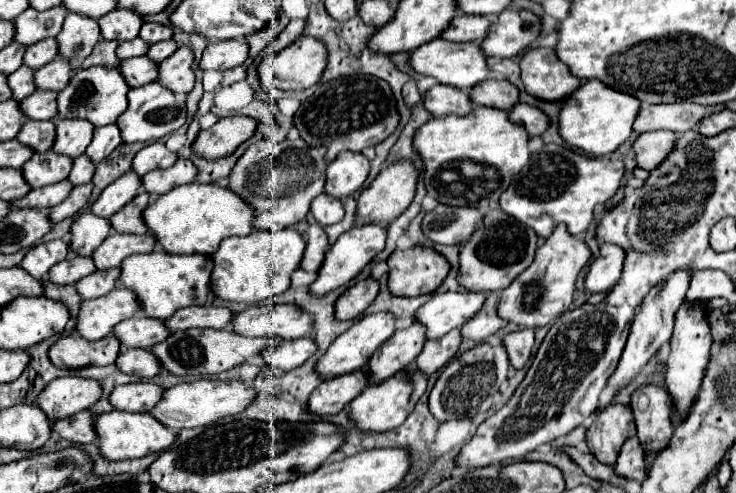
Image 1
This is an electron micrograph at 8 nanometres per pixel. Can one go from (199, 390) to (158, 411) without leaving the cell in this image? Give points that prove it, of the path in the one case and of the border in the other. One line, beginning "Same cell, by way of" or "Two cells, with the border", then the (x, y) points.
Same cell, by way of (179, 400)

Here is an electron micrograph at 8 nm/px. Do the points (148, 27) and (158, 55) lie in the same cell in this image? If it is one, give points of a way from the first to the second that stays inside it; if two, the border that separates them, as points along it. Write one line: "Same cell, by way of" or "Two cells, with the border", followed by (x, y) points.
Two cells, with the border (150, 45), (156, 44), (157, 42), (162, 42), (163, 40), (173, 39)

